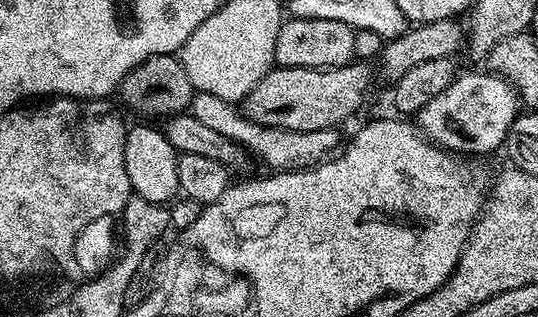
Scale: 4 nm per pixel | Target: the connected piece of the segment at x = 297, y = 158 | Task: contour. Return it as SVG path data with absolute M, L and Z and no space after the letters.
M195 92L192 112L196 119L200 119L200 123L212 127L212 131L220 131L224 139L235 141L249 156L251 153L252 156L259 157L270 171L292 173L296 169L310 169L327 160L339 148L337 128L324 131L288 131L280 127L268 127L248 119L237 104L216 98L215 95Z

